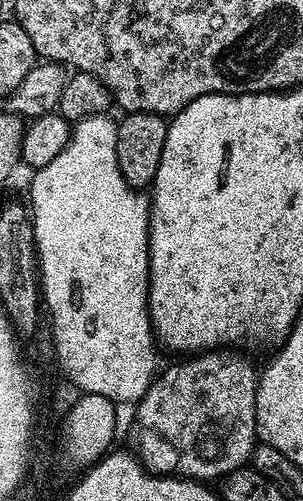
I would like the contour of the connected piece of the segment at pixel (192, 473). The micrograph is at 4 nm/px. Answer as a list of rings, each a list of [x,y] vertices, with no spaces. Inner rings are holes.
[[[212,349],[184,359],[184,363],[164,366],[134,408],[133,451],[156,475],[215,481],[244,466],[257,446],[257,367],[255,371],[239,349]]]

